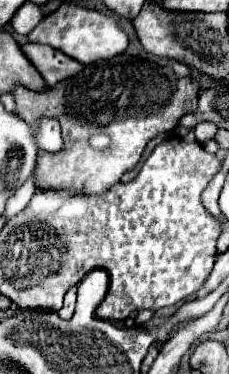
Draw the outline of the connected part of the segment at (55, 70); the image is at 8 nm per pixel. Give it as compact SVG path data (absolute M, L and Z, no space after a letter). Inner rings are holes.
M29 42L23 46L23 52L33 62L33 66L41 72L41 76L45 78L49 86L59 84L61 80L67 80L69 76L75 76L83 68L81 62L65 56L63 52L57 52L51 46Z

